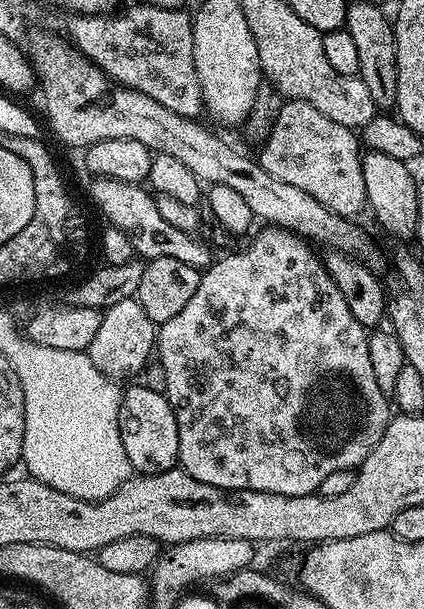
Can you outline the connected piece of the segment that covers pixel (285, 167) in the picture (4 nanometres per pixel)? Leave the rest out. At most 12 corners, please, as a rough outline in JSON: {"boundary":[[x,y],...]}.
{"boundary":[[283,101],[256,161],[341,218],[364,210],[355,131]]}

